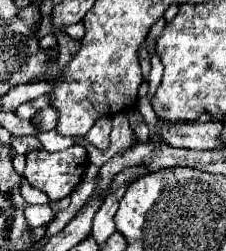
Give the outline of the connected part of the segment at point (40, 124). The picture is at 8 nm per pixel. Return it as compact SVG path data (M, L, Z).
M45 107L39 117L33 119L33 125L37 127L37 131L47 131L47 129L55 129L55 123L59 123L59 117L55 115L53 107Z

